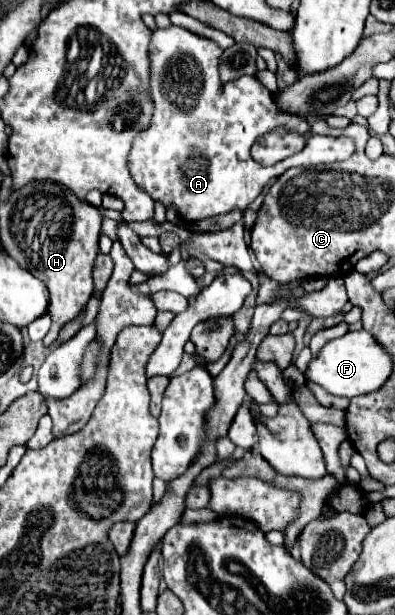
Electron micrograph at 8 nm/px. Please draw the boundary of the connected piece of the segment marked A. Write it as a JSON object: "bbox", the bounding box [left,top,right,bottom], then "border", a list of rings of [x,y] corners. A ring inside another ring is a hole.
{"bbox":[129,27,355,223],"border":[[[167,27],[157,29],[151,39],[149,57],[151,57],[151,97],[155,101],[155,113],[151,119],[149,129],[137,135],[131,155],[129,155],[129,169],[133,173],[133,179],[139,187],[143,187],[153,199],[163,201],[163,205],[175,203],[181,219],[187,223],[215,217],[221,213],[227,213],[235,207],[243,209],[261,193],[261,189],[273,179],[283,175],[289,167],[295,165],[319,165],[319,163],[335,163],[347,159],[355,147],[349,137],[323,137],[313,135],[307,139],[305,147],[271,165],[263,167],[251,157],[253,143],[263,137],[263,133],[269,133],[277,127],[287,127],[297,133],[307,133],[309,125],[307,121],[299,117],[285,115],[279,111],[279,107],[273,103],[273,95],[267,87],[263,87],[257,77],[239,77],[231,83],[221,83],[217,63],[219,63],[221,47],[217,47],[213,41],[199,37],[183,27]]]}

